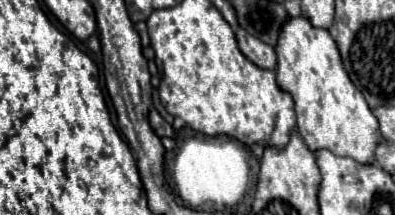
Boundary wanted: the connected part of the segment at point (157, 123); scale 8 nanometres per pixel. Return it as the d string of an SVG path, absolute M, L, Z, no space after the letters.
M151 109L149 111L149 123L151 123L151 129L159 135L159 137L173 137L173 127L167 123L165 127L165 121L163 117L157 113L157 109Z

